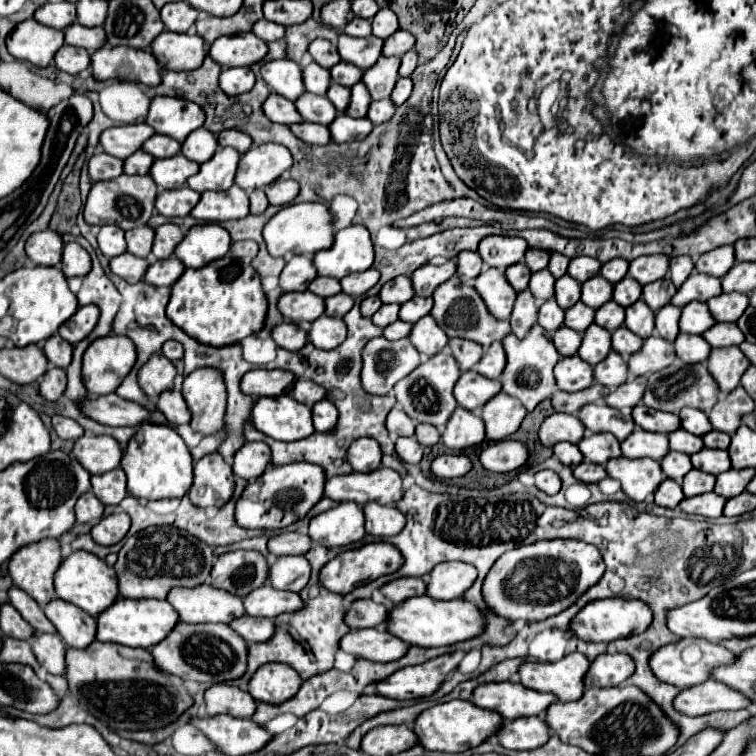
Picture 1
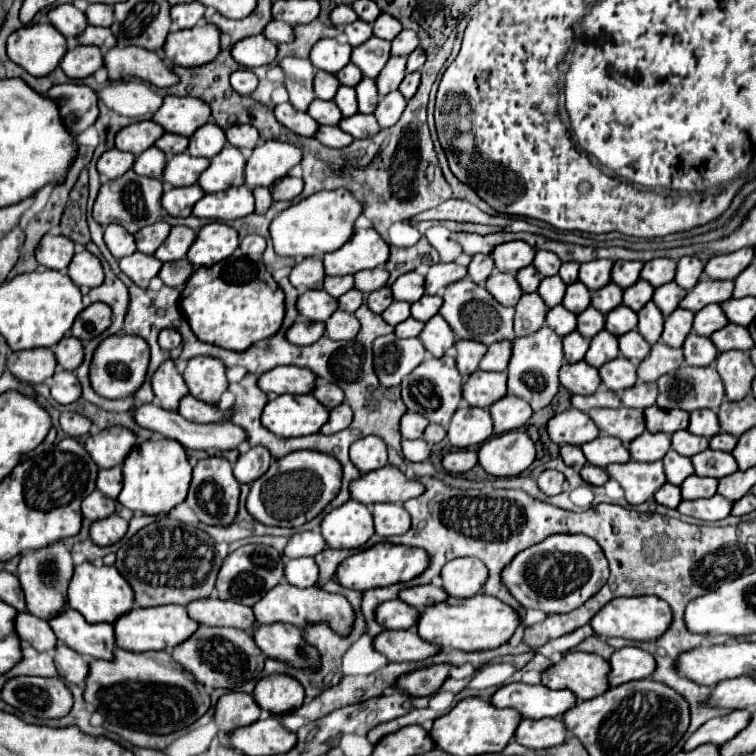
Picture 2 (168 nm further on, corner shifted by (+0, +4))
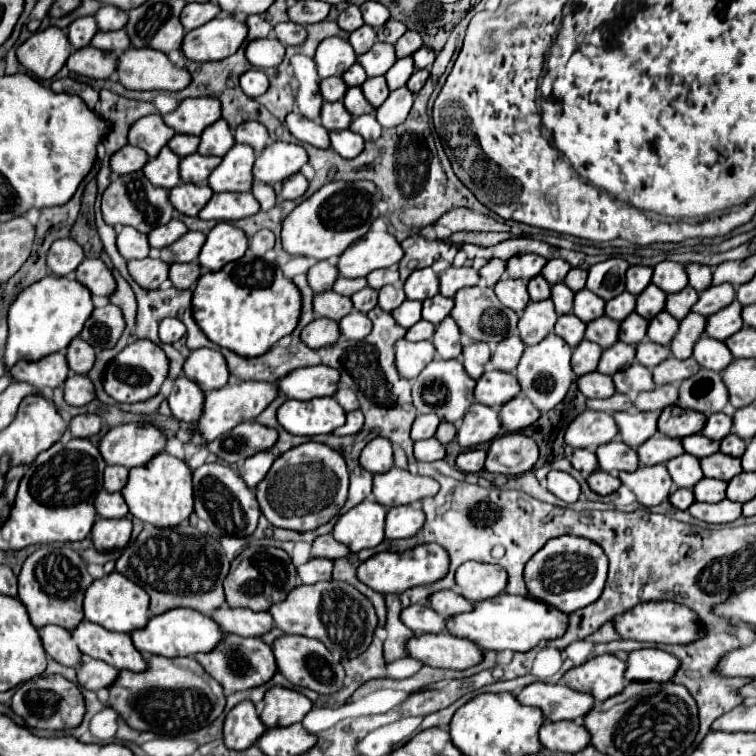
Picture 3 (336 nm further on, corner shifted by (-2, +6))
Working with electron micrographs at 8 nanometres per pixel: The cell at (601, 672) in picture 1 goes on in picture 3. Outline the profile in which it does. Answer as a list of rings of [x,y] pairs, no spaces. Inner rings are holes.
[[[637,649],[629,653],[625,681],[669,681],[679,669],[679,659],[661,649]]]

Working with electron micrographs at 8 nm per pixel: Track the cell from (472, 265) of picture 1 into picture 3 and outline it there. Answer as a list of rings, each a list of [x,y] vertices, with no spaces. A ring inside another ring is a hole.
[[[491,259],[491,261],[487,261],[487,263],[479,269],[479,275],[485,279],[485,283],[487,283],[489,287],[493,287],[493,285],[501,279],[503,271],[505,271],[505,261],[501,261],[501,259]]]

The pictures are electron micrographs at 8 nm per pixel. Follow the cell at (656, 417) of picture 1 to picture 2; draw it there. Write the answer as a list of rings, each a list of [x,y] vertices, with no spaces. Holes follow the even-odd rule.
[[[653,405],[645,411],[645,421],[647,421],[647,431],[651,433],[675,433],[679,429],[687,429],[689,413],[681,409],[665,411]]]

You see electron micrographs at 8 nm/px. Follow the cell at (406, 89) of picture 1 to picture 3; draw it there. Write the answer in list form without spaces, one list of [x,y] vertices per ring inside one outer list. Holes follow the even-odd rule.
[[[427,69],[415,71],[415,73],[413,73],[413,77],[407,81],[407,89],[409,89],[411,93],[419,93],[419,91],[421,91],[421,87],[425,85],[427,77],[429,77],[429,71],[427,71]]]

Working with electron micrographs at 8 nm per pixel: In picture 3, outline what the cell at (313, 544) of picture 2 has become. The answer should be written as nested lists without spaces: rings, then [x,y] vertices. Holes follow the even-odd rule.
[[[321,535],[311,545],[311,557],[327,557],[327,559],[339,559],[345,557],[349,549],[341,543],[337,543],[331,535]]]

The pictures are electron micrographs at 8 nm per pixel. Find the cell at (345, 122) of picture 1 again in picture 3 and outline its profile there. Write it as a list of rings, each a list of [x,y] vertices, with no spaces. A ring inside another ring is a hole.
[[[369,113],[369,115],[361,115],[361,117],[355,117],[349,129],[355,131],[355,133],[359,133],[365,141],[375,141],[375,139],[381,137],[381,125],[377,123],[377,119],[375,119],[373,113]]]

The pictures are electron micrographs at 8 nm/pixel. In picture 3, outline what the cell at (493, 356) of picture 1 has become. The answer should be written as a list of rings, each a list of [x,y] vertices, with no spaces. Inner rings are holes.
[[[519,335],[507,337],[497,345],[495,353],[491,355],[491,365],[499,371],[513,371],[523,355],[523,349],[525,349],[525,345],[519,339]]]

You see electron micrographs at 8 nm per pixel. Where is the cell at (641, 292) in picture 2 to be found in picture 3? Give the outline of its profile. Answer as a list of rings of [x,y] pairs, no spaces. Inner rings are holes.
[[[651,283],[651,285],[645,287],[643,293],[637,295],[637,307],[635,307],[635,311],[641,317],[651,319],[651,317],[655,317],[655,313],[659,313],[663,309],[663,305],[665,305],[665,293]]]

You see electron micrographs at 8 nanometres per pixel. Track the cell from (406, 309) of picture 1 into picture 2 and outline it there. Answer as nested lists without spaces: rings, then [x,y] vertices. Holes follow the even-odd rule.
[[[423,295],[419,301],[415,301],[415,303],[411,305],[411,317],[417,319],[417,321],[427,323],[433,315],[439,313],[441,305],[443,305],[443,299],[441,299],[439,295],[435,295],[435,297]]]

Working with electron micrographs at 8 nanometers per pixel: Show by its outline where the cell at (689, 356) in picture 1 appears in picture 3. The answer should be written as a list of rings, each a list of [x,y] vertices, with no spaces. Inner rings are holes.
[[[707,335],[699,337],[699,341],[695,343],[693,357],[701,367],[713,369],[717,373],[721,373],[733,359],[731,351],[727,349],[727,345],[723,341],[715,341],[715,339],[707,337]]]

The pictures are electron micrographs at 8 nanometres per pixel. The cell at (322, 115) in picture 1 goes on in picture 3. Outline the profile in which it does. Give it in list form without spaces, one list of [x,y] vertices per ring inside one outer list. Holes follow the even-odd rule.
[[[341,101],[335,103],[323,103],[321,107],[321,125],[329,131],[333,129],[347,129],[349,123],[353,121],[351,113],[345,109]]]

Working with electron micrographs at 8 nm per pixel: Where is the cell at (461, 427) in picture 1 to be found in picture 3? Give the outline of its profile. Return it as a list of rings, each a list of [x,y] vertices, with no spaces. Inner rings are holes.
[[[473,403],[457,427],[457,443],[463,449],[471,449],[481,443],[493,441],[499,429],[501,425],[497,411],[493,407]]]

